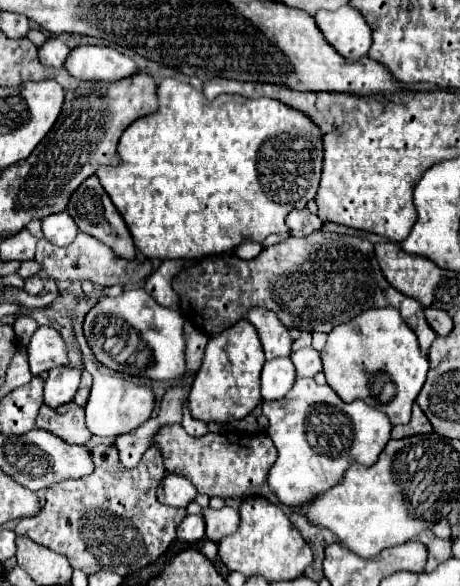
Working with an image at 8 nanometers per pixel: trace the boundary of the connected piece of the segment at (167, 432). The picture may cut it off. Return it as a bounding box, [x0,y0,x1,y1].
[151,424,277,500]

